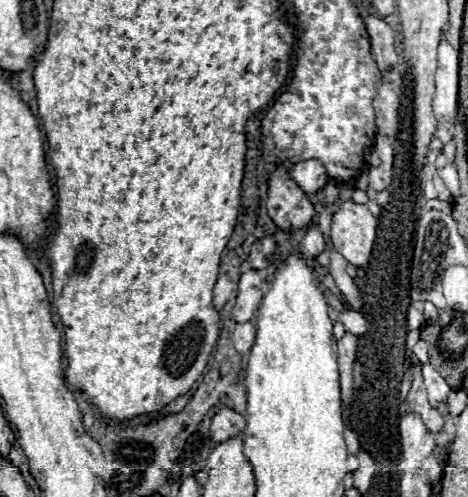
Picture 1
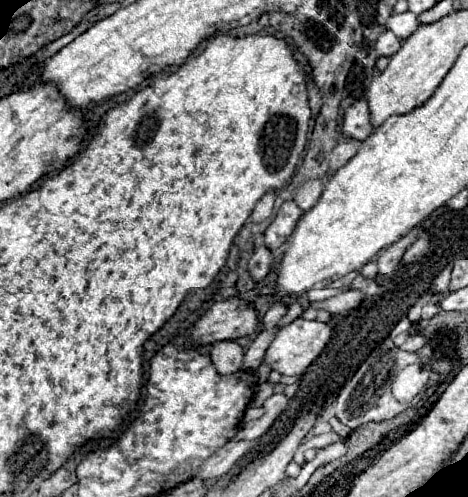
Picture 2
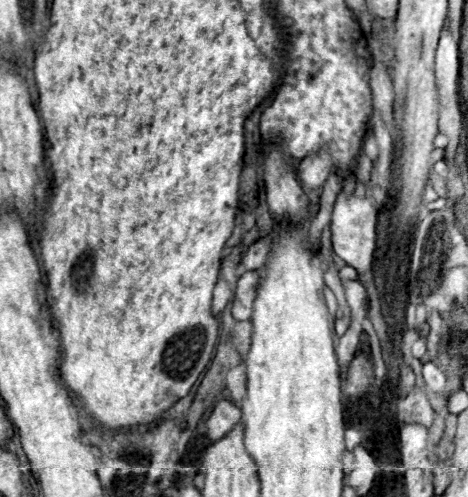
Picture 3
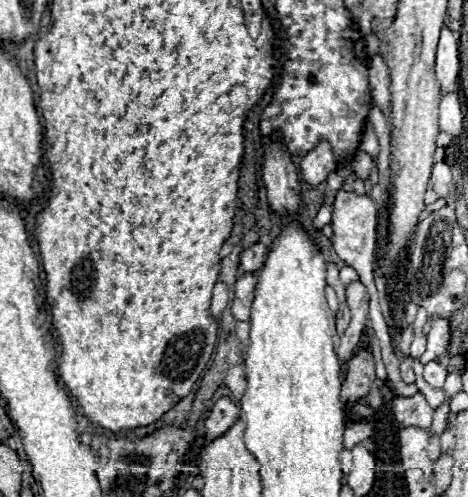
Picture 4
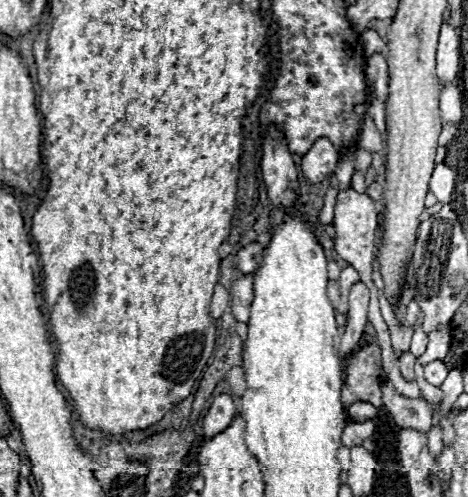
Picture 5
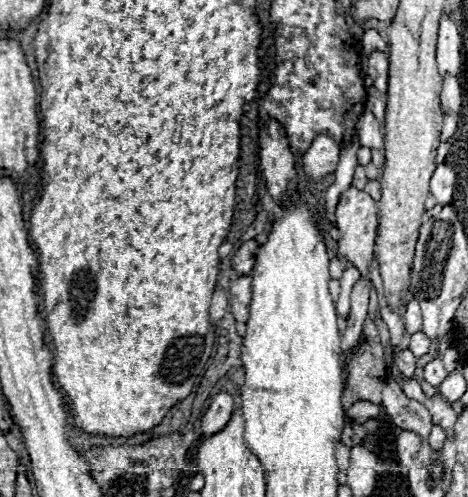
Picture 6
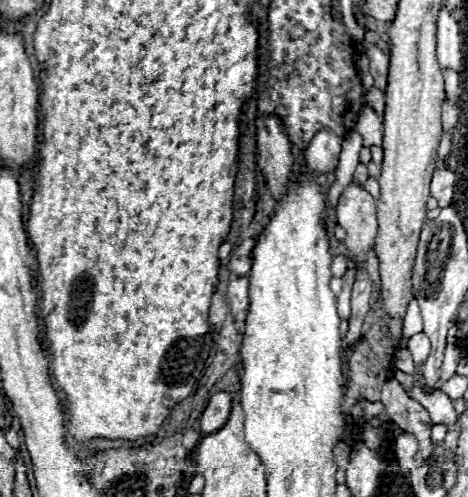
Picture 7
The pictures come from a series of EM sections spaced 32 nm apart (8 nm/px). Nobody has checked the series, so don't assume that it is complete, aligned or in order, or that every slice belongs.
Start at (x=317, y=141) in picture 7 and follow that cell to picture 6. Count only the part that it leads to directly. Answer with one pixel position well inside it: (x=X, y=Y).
(x=321, y=159)

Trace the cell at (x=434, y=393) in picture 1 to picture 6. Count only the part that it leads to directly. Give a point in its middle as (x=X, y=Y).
(x=434, y=373)

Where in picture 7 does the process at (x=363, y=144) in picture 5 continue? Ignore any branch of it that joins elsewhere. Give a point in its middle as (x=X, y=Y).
(x=369, y=124)

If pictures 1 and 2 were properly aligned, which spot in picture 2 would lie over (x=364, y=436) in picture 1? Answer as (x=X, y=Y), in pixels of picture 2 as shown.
(x=465, y=211)

